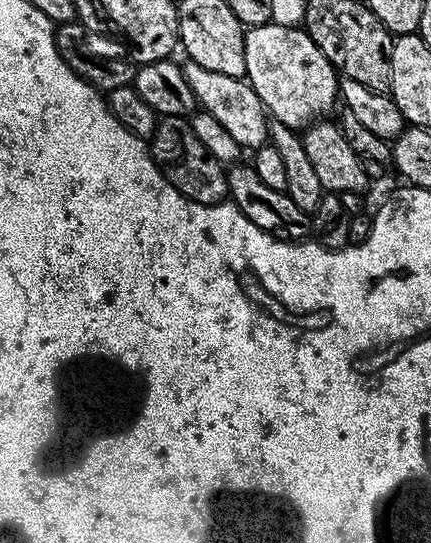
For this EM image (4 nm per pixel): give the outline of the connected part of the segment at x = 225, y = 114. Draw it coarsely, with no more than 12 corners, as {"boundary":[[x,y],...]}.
{"boundary":[[190,61],[183,69],[198,107],[253,152],[270,119],[245,78]]}

